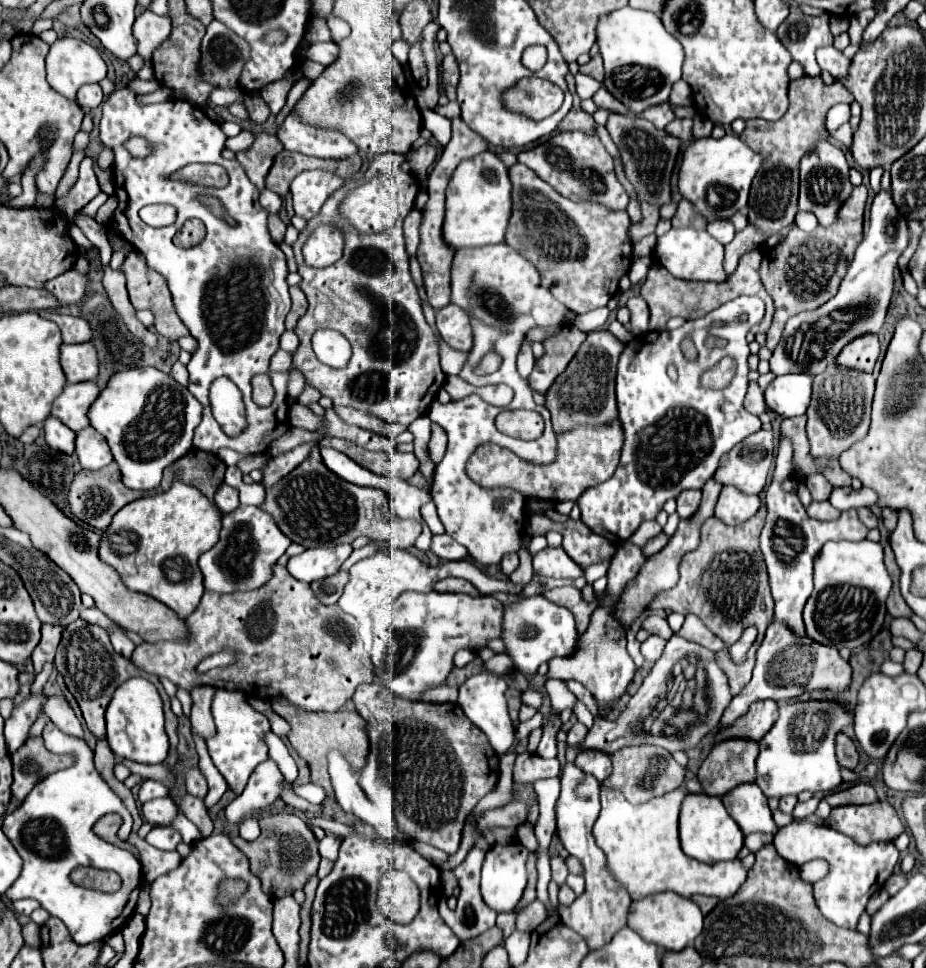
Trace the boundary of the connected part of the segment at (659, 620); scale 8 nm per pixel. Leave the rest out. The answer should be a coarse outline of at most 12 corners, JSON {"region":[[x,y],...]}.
{"region":[[648,616],[642,628],[666,640],[672,636],[666,618]]}

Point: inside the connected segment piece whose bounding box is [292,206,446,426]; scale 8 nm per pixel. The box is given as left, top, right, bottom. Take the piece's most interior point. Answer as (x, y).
(394, 373)

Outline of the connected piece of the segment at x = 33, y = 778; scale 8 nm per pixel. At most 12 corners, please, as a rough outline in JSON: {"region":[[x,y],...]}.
{"region":[[42,738],[12,754],[12,798],[24,800],[50,772],[64,768],[62,756]]}

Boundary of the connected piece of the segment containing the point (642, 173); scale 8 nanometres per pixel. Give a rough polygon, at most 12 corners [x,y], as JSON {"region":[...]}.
{"region":[[634,114],[610,138],[638,200],[670,202],[680,140]]}

